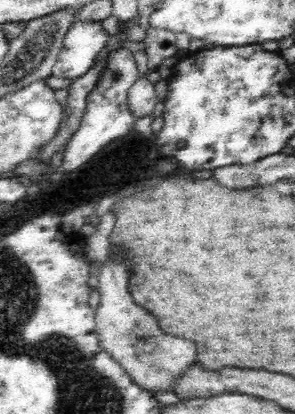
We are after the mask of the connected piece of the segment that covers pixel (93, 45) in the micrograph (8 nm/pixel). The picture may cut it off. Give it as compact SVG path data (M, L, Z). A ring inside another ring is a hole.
M101 22L74 23L65 35L51 75L74 81L83 77L106 46L109 35Z

